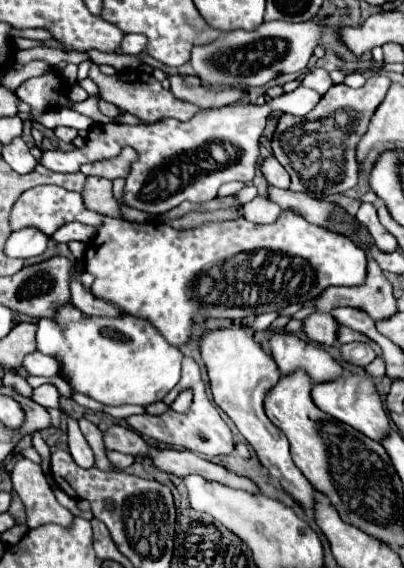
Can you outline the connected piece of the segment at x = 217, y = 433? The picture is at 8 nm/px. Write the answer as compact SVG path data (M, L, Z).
M184 357L184 363L182 363L182 379L178 381L178 385L164 397L166 405L172 405L172 401L178 397L180 391L184 389L192 389L194 391L194 401L192 401L192 407L188 413L176 413L172 409L168 409L166 413L154 417L154 415L132 415L128 417L128 425L132 429L136 429L140 435L146 435L146 437L152 437L154 441L166 445L166 447L172 447L172 449L188 449L188 451L194 451L194 453L202 453L202 455L210 455L210 457L216 457L216 455L228 455L232 453L234 449L234 437L232 437L232 431L230 427L226 425L226 421L220 417L220 411L216 409L216 405L210 403L208 395L206 395L206 385L200 377L200 367L194 359L190 357Z

